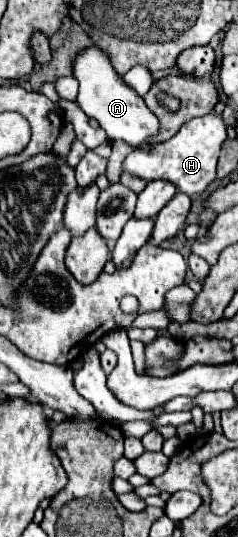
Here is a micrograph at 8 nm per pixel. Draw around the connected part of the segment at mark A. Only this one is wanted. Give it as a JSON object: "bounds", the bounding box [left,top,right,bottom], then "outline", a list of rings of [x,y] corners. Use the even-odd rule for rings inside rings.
{"bounds":[73,47,159,151],"outline":[[[99,47],[85,49],[77,55],[73,63],[73,73],[79,81],[77,103],[87,113],[87,117],[99,121],[101,129],[107,133],[111,141],[125,141],[127,145],[143,151],[149,151],[153,147],[149,139],[159,133],[159,119],[149,111],[145,101],[121,81],[121,75],[113,69],[109,57],[101,53]]]}

